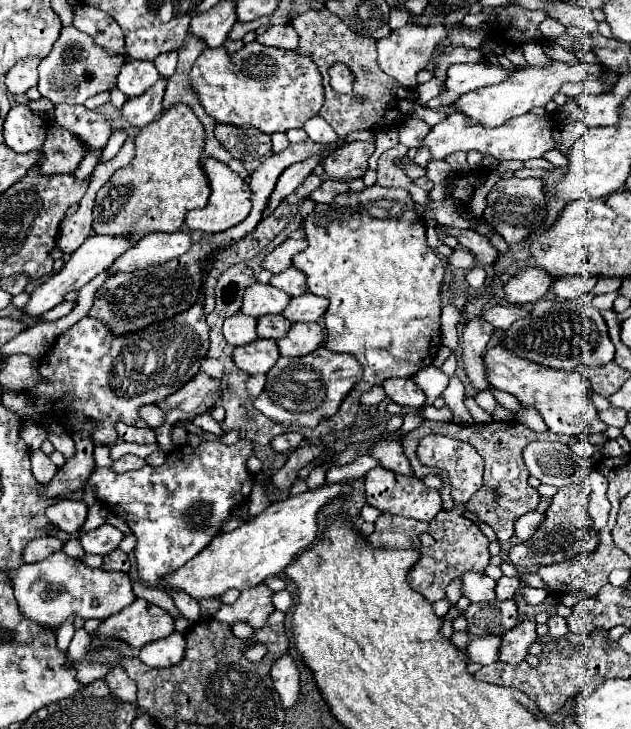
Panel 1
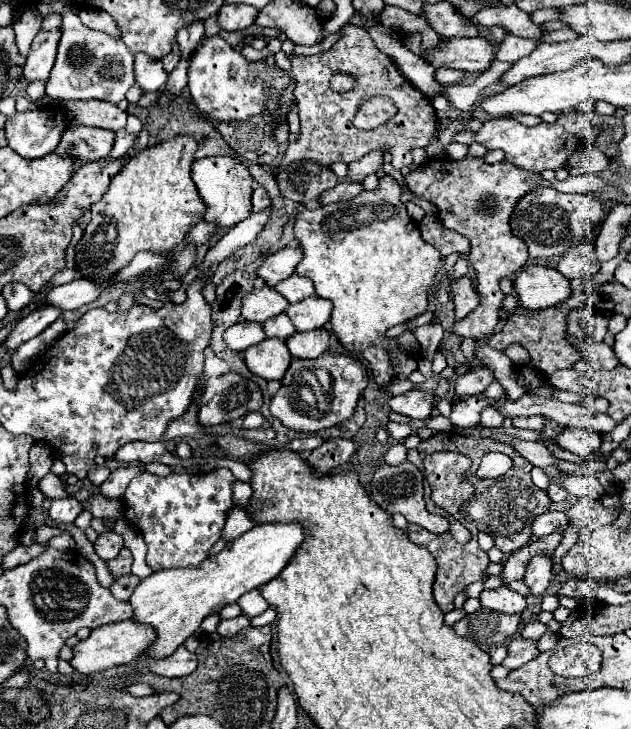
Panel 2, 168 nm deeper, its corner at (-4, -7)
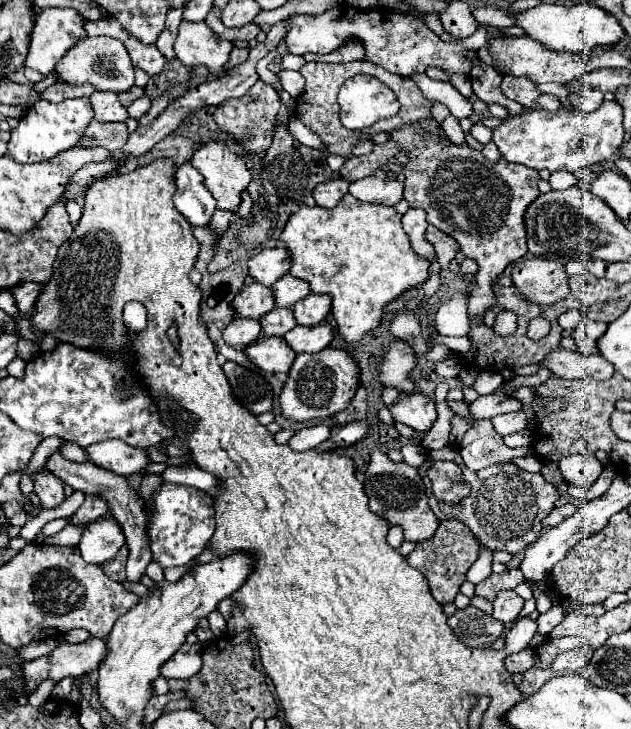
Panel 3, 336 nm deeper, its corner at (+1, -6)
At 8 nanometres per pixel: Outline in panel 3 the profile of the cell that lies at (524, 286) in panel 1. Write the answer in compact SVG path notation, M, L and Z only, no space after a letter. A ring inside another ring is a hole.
M535 257L519 261L511 277L523 299L535 305L551 305L569 295L565 269L561 263L551 259Z

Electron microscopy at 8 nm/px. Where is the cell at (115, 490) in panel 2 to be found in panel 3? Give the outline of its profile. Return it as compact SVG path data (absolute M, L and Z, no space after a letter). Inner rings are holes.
M87 495L85 503L77 509L77 513L73 515L71 523L87 523L87 521L95 521L99 515L107 513L107 501L103 499L103 495Z

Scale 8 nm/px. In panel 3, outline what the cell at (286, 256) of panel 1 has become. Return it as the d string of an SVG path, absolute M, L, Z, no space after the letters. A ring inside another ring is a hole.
M275 247L275 249L263 249L255 257L249 259L249 275L265 285L271 287L277 279L281 279L285 273L289 273L291 255L287 247Z

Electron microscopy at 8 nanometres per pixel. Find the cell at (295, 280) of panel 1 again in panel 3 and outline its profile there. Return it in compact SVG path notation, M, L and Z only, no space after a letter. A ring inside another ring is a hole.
M289 273L283 275L271 289L273 289L273 295L275 295L277 307L293 307L297 301L301 301L303 297L307 297L311 293L307 281L297 279Z

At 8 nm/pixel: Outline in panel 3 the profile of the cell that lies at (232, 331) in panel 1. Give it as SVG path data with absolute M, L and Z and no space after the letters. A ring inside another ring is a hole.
M235 317L223 331L223 339L227 345L231 347L245 347L247 343L255 341L261 333L261 325L259 321L251 321L251 319L241 319Z

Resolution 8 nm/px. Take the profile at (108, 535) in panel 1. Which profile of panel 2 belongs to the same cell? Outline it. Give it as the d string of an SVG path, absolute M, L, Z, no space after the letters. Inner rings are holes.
M108 530L98 536L98 540L94 542L94 550L104 562L114 560L122 550L122 536L118 536L114 530Z

